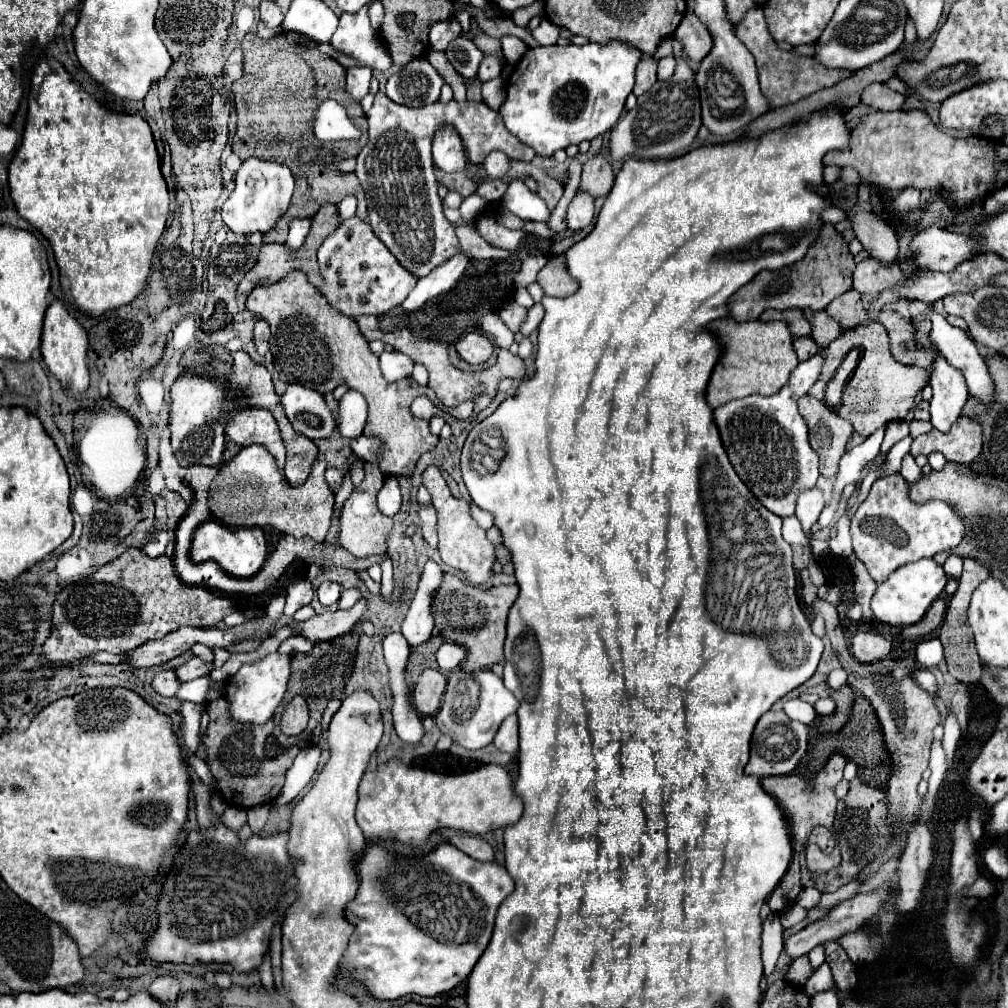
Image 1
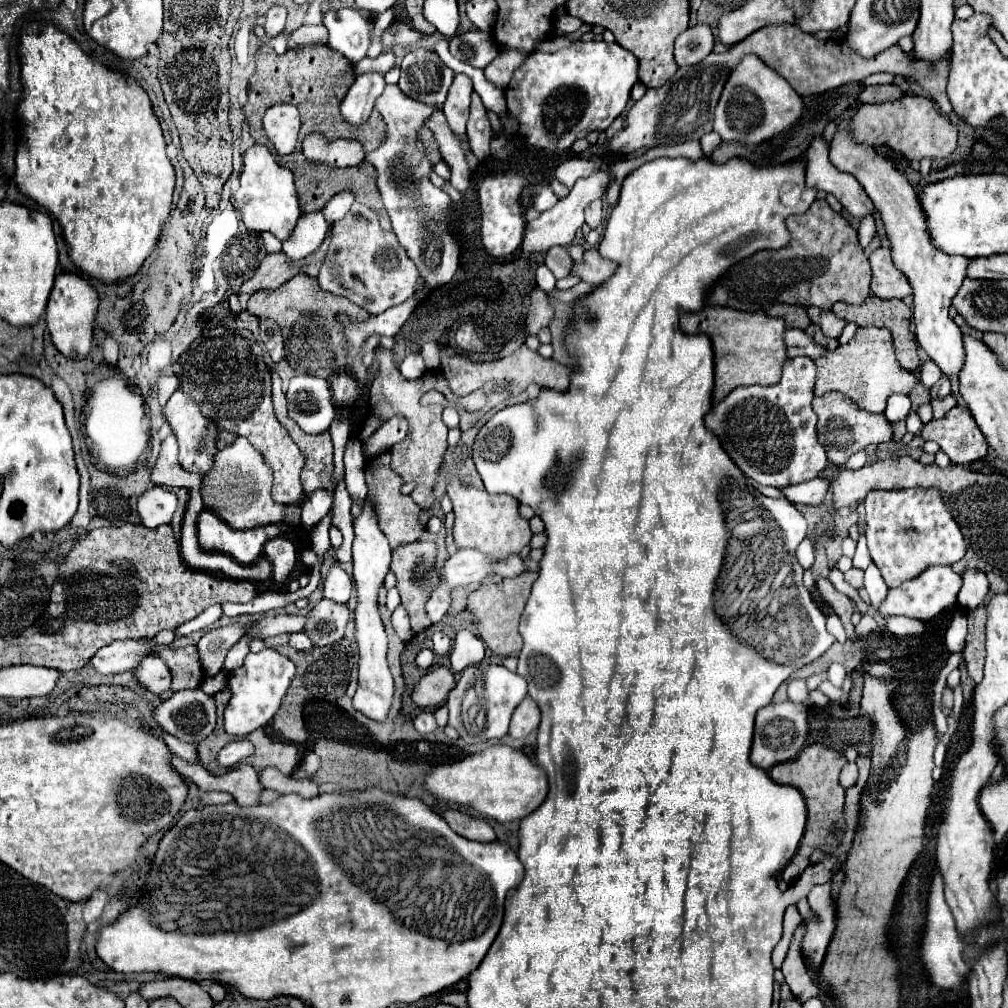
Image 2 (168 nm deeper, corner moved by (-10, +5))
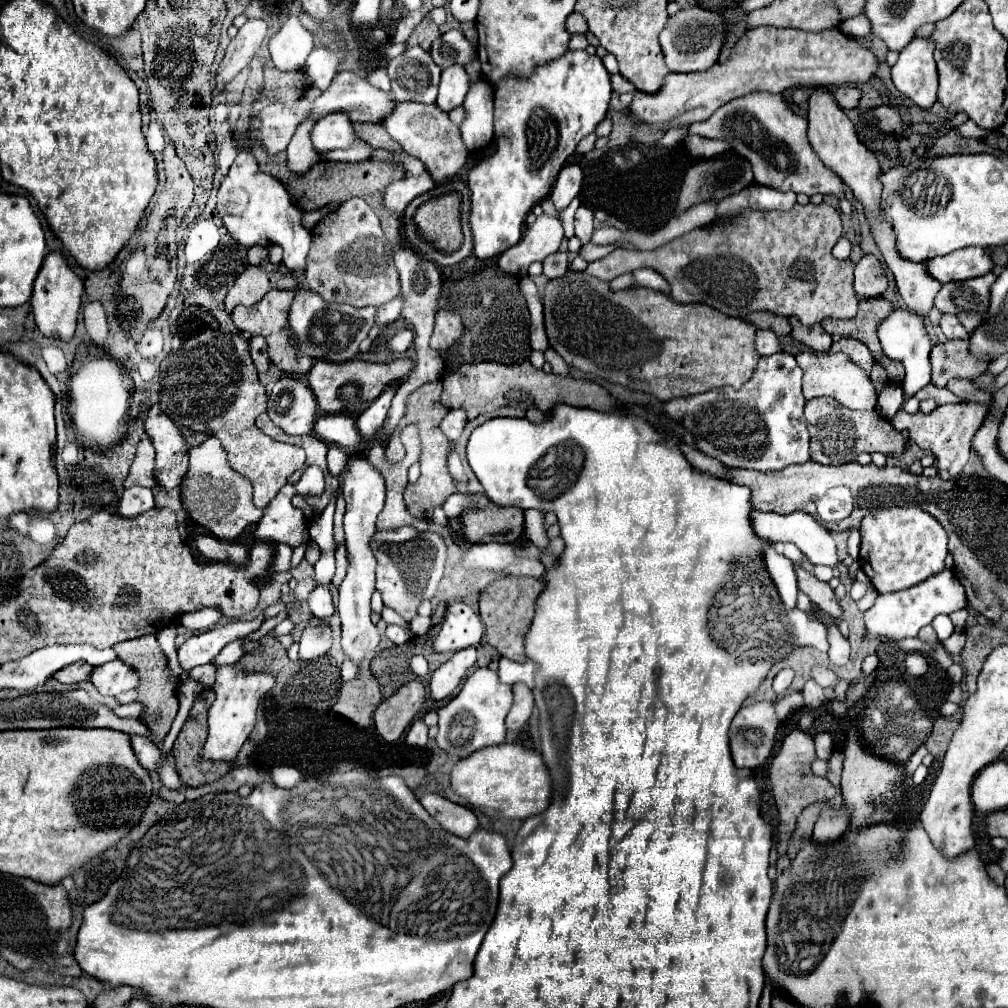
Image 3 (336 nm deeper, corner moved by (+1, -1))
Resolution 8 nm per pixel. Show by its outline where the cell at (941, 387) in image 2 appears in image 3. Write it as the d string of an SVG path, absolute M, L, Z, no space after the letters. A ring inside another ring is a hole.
M948 340L936 344L930 352L932 360L932 384L944 388L952 378L976 378L984 374L988 362L976 360L968 352L968 340Z

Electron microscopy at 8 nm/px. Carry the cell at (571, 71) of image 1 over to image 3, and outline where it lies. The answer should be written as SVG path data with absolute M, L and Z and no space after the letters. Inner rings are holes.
M568 50L564 56L540 66L528 80L514 76L500 80L494 92L496 152L490 160L482 160L468 170L476 258L494 258L518 244L526 214L550 194L558 172L574 154L578 142L594 132L606 116L610 94L608 70L598 56L590 56L586 50Z

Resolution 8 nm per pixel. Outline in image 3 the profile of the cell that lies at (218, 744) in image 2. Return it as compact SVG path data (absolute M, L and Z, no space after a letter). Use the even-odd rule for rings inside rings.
M206 688L204 692L200 692L200 694L196 696L196 700L194 700L194 704L192 704L192 708L190 708L190 716L188 716L184 728L180 730L180 734L178 734L176 742L174 742L174 748L172 748L172 756L174 756L174 762L176 762L176 770L178 770L178 774L180 774L180 780L182 780L186 786L202 786L202 784L206 784L206 782L212 782L212 780L224 776L224 774L230 770L228 764L222 764L222 762L204 762L204 760L200 760L200 748L202 748L202 744L204 744L204 740L206 740L206 732L208 732L208 722L206 722L206 718L208 718L208 708L212 706L212 702L214 702L214 692L212 692L210 688Z

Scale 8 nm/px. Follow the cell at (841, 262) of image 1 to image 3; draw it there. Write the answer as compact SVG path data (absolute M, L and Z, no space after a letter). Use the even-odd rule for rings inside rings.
M826 202L822 204L796 204L794 208L790 210L744 210L740 212L738 216L734 216L730 222L728 220L718 220L710 226L704 226L704 228L696 228L680 238L674 238L670 240L668 244L656 248L656 250L626 250L626 248L616 248L614 252L610 252L608 256L588 264L586 272L590 276L596 276L596 278L602 278L602 280L614 280L618 278L620 274L626 274L626 272L634 272L638 268L654 268L656 272L660 272L668 284L670 284L670 296L676 300L676 302L700 302L700 304L708 304L716 310L720 310L722 314L726 316L736 316L736 318L744 318L746 314L750 312L756 312L756 310L766 310L766 312L772 312L772 314L778 314L778 316L796 316L804 326L812 326L812 324L818 324L822 322L824 318L836 318L836 320L848 320L848 318L854 318L856 316L856 306L858 306L858 296L852 288L852 280L854 280L854 264L852 260L836 260L832 256L832 248L834 244L838 242L838 238L842 236L842 224L840 224L840 214Z

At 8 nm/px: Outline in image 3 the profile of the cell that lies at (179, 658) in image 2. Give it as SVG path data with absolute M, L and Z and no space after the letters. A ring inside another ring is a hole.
M146 634L134 640L124 640L112 646L112 650L116 652L118 660L122 660L124 664L128 664L140 678L138 686L136 686L136 702L140 702L144 706L144 722L152 734L152 742L160 744L164 740L164 736L168 734L172 720L176 718L178 712L178 698L176 698L176 686L170 684L170 670L168 670L168 660L164 656L164 652L158 648L158 634ZM152 716L160 716L160 720L152 720Z

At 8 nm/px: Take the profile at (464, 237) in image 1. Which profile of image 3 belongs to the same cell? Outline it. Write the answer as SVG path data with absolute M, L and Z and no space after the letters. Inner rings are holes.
M542 214L526 230L520 244L500 254L498 266L504 272L524 276L532 262L544 260L546 256L558 252L562 238L564 238L564 230L562 230L562 222L558 220L558 216Z

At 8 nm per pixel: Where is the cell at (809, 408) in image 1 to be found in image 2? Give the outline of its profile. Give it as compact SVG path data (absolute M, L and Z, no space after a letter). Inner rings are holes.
M829 392L825 396L815 398L813 400L813 410L819 416L819 422L817 422L819 442L823 444L829 462L837 464L837 466L847 462L849 456L853 456L855 452L861 452L867 446L889 442L891 436L893 436L891 424L887 422L887 418L883 414L865 412L865 410L857 408L855 402L851 402L845 394L839 394L839 392Z

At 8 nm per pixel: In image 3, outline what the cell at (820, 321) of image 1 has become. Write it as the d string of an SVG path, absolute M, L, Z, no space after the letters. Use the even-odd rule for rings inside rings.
M790 318L790 324L792 324L792 338L806 344L808 348L816 352L828 352L828 348L832 346L832 336L824 332L824 328L820 328L818 324L812 328L804 328L796 318Z

